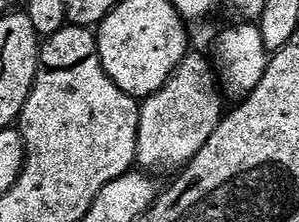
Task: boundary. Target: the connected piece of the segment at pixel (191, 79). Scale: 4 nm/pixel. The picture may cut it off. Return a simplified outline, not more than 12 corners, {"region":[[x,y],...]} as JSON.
{"region":[[188,53],[142,99],[144,171],[182,168],[223,121],[212,59]]}

